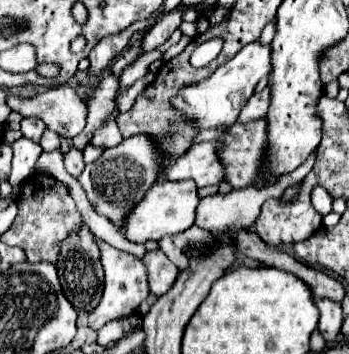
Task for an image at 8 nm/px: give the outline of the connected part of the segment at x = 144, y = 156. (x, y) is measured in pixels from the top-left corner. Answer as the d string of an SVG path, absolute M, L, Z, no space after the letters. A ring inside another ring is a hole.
M133 135L123 139L117 147L107 149L97 161L85 165L77 181L85 189L89 201L95 205L95 211L109 217L115 225L121 225L123 213L129 211L145 195L145 191L157 181L159 173L161 157L157 145L147 135Z

